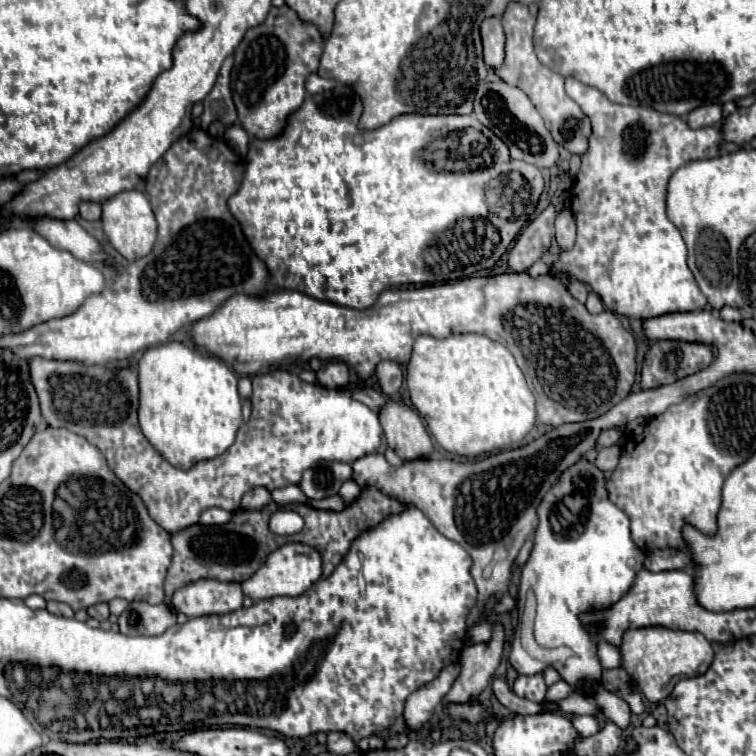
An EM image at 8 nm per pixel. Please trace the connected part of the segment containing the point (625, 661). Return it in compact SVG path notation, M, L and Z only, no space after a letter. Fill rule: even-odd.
M644 627L634 631L630 629L624 633L620 649L622 649L622 667L626 669L628 675L632 675L638 681L638 689L652 703L660 703L672 693L674 685L670 685L670 679L702 675L704 671L708 671L714 659L712 645L702 633L672 631L664 627Z

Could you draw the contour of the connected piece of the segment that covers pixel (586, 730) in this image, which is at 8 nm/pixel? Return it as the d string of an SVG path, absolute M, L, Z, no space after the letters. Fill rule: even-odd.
M570 715L568 719L570 719L570 723L574 725L574 729L576 729L580 735L592 735L592 731L598 731L598 729L600 729L600 721L594 719L594 717Z

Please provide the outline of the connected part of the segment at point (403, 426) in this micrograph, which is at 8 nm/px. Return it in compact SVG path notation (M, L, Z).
M388 403L380 413L380 423L390 449L396 451L402 461L432 457L434 443L414 409L398 403Z

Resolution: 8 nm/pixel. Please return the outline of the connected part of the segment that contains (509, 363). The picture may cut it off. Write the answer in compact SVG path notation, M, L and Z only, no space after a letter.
M478 333L450 335L446 339L434 339L428 335L418 337L408 363L406 383L412 405L424 417L428 431L438 445L452 455L478 457L514 449L532 431L536 421L534 395L512 353L504 345Z

